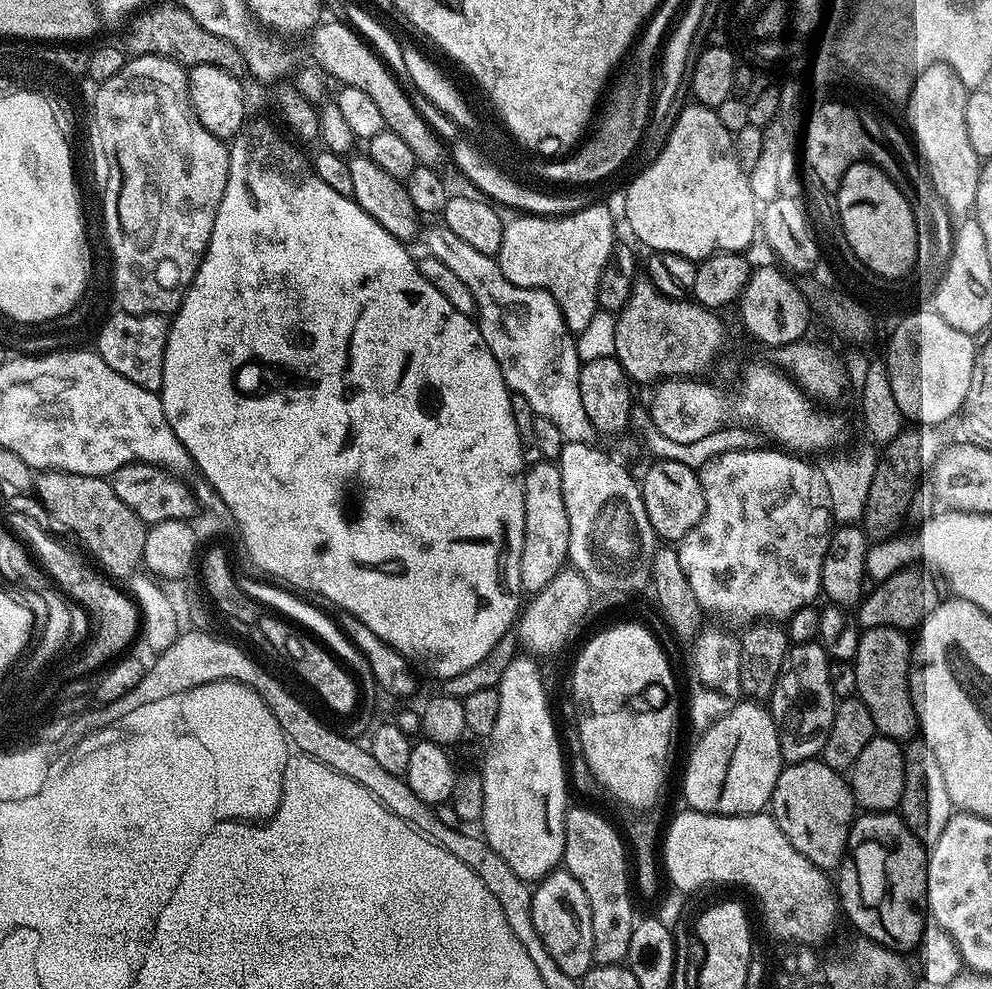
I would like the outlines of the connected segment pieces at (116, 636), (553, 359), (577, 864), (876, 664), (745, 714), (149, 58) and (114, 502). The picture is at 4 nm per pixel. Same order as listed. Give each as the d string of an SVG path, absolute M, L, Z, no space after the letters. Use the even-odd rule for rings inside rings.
M16 512L12 516L10 528L34 553L40 568L50 577L51 583L69 601L75 602L91 614L92 621L95 623L95 639L88 650L87 659L84 659L83 671L89 673L95 668L103 669L109 662L127 653L133 647L140 627L140 614L135 599L127 591L119 592L114 585L110 584L112 582L103 571L94 572L93 565L79 551L71 552L62 541L55 540L34 517L27 516L24 512Z
M437 226L424 236L427 255L438 258L466 282L476 299L480 333L504 375L504 381L515 395L530 402L533 413L548 418L558 426L565 441L586 444L597 439L596 428L586 418L582 394L576 396L580 365L576 352L577 337L564 336L568 327L564 315L549 292L540 288L514 286L502 274L499 263L486 254L478 254L474 246L462 242L449 228Z
M569 807L564 813L563 867L586 890L594 926L594 961L596 964L619 964L627 961L630 934L636 929L637 917L632 917L630 888L630 856L624 853L626 840L600 812L592 808Z
M869 628L861 631L854 667L856 696L870 710L877 733L892 740L908 742L917 735L918 721L908 689L910 640L899 628Z
M760 702L738 703L734 706L734 710L730 710L730 714L718 718L718 722L714 722L714 726L710 726L705 732L699 733L697 740L700 741L693 746L692 753L688 756L688 765L684 768L684 800L688 803L685 805L693 812L705 812L707 816L754 816L763 813L769 807L774 794L774 786L780 777L780 770L785 767L785 762L778 746L778 730L771 711Z
M133 55L109 80L103 81L103 83L103 92L100 92L99 100L96 100L95 117L100 116L97 124L100 128L104 128L104 136L108 136L108 140L112 140L112 144L116 144L116 152L120 152L120 164L124 164L124 200L120 200L120 216L124 216L124 228L128 228L128 240L120 240L120 268L117 269L120 300L123 301L126 308L133 312L167 309L172 314L184 301L184 294L191 286L192 279L200 269L200 263L208 249L210 234L214 230L214 218L218 214L222 194L226 194L226 182L230 170L229 145L214 134L210 134L198 122L198 118L192 112L191 104L187 101L187 71L173 60L155 55Z
M44 470L35 477L34 496L40 499L41 506L58 523L64 524L68 520L69 530L84 543L83 551L109 577L128 578L141 567L140 548L143 548L148 528L138 514L134 514L134 510L130 510L118 494L114 494L111 483L105 477Z

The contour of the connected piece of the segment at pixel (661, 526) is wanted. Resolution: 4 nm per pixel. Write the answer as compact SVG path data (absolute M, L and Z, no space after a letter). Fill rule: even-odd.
M653 459L652 465L639 477L642 502L646 506L646 518L654 526L657 537L664 542L678 542L698 522L704 513L704 495L697 469L680 462Z

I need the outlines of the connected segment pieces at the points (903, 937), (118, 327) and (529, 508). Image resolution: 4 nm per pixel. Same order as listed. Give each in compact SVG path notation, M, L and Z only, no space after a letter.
M868 812L853 819L848 850L838 869L838 900L842 912L873 944L901 954L915 949L926 927L928 852L920 839L892 812Z
M117 316L107 327L95 333L95 351L110 366L110 370L118 370L122 378L130 378L138 386L159 393L162 386L162 366L168 345L169 319L135 320L135 317Z
M537 459L537 464L524 473L524 541L520 563L520 586L525 593L535 594L551 582L569 563L570 518L566 518L566 502L562 494L559 463Z

